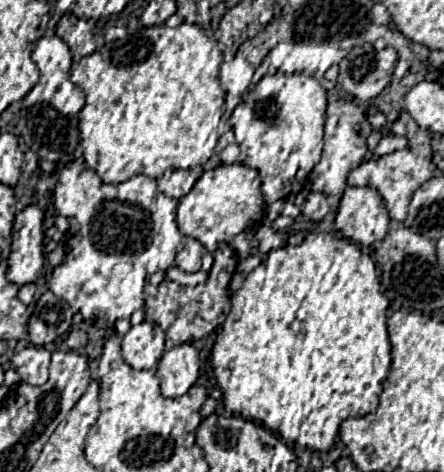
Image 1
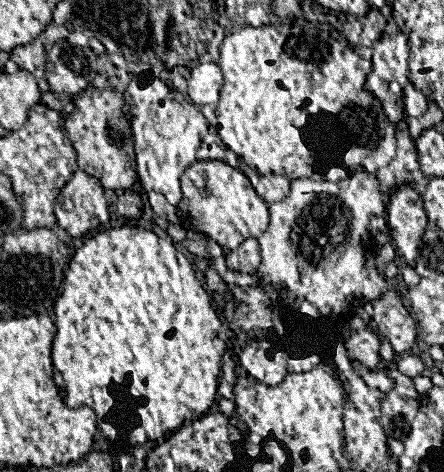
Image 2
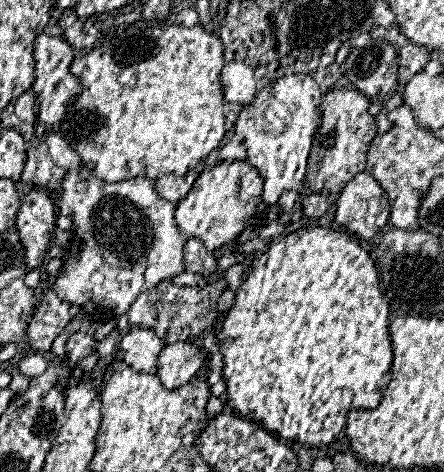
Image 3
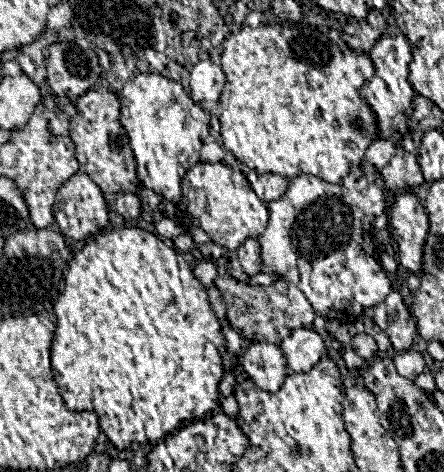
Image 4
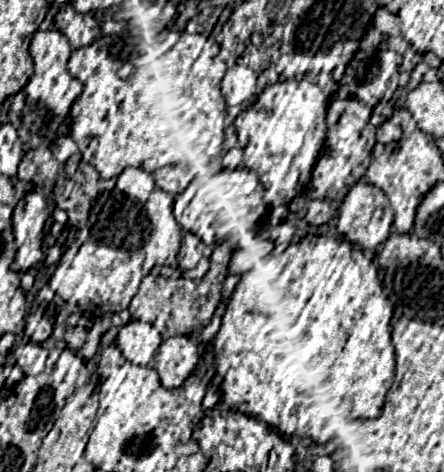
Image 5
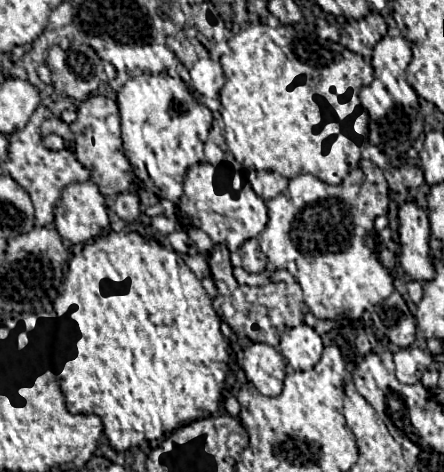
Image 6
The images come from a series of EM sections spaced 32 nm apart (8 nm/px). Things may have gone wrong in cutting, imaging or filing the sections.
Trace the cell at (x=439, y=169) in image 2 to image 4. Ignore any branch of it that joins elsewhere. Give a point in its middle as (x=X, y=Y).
(x=437, y=162)

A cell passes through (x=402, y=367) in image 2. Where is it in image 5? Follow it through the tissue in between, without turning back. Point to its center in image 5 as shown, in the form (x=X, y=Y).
(x=30, y=358)

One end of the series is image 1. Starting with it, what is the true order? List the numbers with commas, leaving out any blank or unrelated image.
1, 6, 5, 4, 3, 2

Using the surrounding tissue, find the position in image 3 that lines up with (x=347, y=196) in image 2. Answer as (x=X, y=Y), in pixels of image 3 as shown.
(x=96, y=196)

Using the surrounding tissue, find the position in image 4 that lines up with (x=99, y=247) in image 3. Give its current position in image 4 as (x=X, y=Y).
(x=344, y=247)

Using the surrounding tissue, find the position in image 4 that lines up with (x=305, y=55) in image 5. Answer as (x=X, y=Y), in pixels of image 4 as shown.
(x=140, y=49)

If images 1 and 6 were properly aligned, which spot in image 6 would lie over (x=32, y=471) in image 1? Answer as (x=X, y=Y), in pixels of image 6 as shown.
(x=411, y=471)

